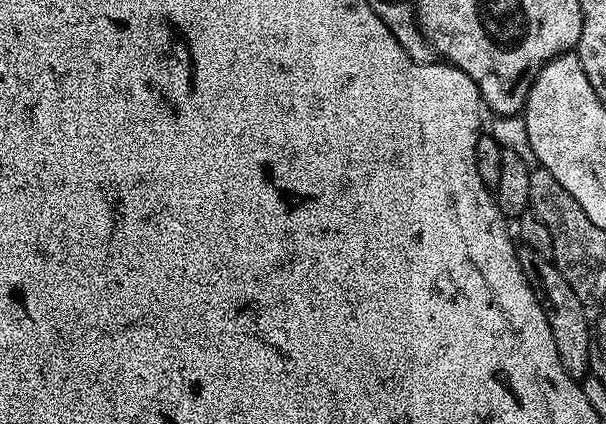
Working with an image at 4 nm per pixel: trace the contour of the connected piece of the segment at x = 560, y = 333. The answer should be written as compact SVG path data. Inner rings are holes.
M521 244L517 246L519 264L523 268L523 276L531 280L541 278L539 282L539 297L542 306L545 307L547 324L551 324L551 336L555 336L555 348L559 352L559 360L563 368L571 377L581 380L590 373L589 369L589 325L585 319L583 308L579 304L579 296L567 284L565 277L559 272L559 268L553 263L552 257L535 252L535 248Z

